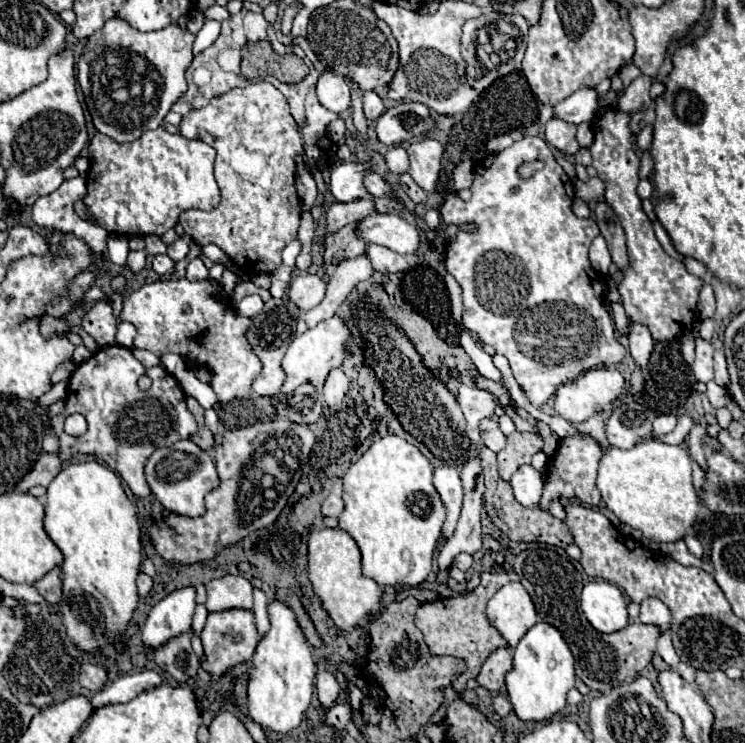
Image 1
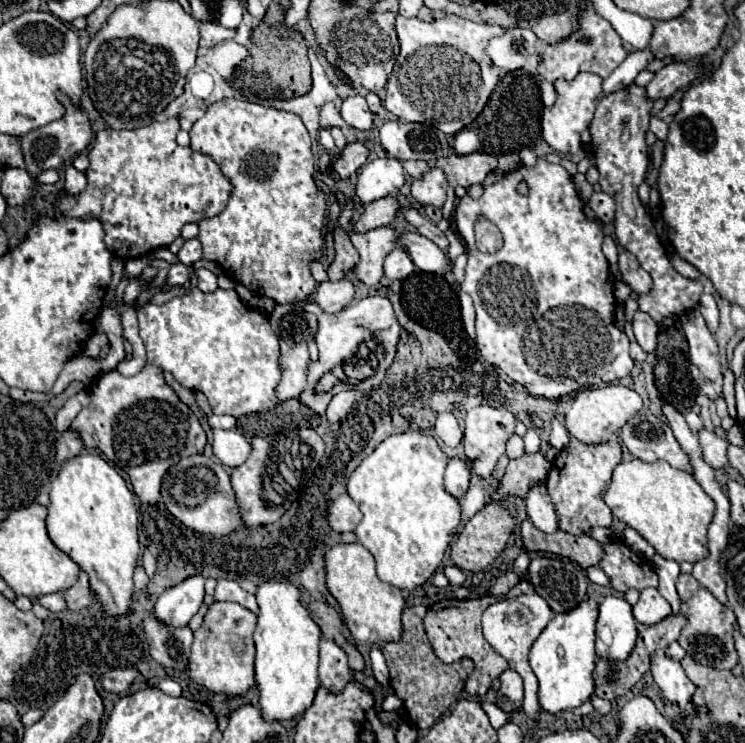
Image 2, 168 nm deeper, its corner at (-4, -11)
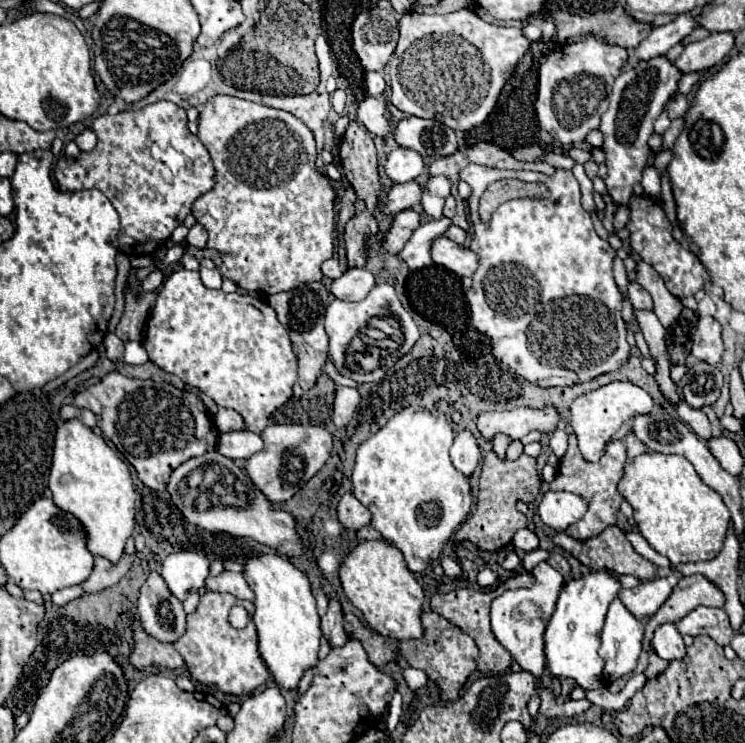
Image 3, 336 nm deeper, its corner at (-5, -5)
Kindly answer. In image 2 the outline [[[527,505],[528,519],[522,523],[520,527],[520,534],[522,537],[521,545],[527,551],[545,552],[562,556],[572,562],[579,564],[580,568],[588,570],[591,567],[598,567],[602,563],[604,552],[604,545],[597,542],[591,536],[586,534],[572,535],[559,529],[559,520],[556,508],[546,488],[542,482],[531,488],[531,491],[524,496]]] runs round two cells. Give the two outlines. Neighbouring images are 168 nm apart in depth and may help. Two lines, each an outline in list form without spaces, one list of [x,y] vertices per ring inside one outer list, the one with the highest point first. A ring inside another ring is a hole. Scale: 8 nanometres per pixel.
[[[542,482],[531,488],[531,491],[524,496],[527,505],[527,516],[531,523],[539,530],[546,533],[553,533],[559,530],[559,520],[556,508]]]
[[[529,519],[520,527],[521,545],[527,551],[545,552],[562,556],[588,570],[602,563],[604,545],[586,534],[572,535],[563,530],[546,533],[536,528]]]

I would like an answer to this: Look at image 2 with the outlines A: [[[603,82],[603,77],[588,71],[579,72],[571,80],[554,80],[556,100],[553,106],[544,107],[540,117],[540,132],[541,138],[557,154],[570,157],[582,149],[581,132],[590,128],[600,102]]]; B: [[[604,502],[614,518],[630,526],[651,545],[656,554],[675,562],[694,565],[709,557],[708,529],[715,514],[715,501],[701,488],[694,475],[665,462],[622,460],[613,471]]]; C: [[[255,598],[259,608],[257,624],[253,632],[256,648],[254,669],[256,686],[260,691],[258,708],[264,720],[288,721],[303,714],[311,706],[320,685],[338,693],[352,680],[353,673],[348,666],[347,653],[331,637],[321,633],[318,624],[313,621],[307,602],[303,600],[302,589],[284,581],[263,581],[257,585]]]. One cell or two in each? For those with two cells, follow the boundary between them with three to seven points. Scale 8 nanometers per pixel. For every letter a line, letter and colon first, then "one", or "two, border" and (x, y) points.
A: one
B: one
C: two, border (322, 635), (318, 641), (319, 658), (317, 664), (320, 684)

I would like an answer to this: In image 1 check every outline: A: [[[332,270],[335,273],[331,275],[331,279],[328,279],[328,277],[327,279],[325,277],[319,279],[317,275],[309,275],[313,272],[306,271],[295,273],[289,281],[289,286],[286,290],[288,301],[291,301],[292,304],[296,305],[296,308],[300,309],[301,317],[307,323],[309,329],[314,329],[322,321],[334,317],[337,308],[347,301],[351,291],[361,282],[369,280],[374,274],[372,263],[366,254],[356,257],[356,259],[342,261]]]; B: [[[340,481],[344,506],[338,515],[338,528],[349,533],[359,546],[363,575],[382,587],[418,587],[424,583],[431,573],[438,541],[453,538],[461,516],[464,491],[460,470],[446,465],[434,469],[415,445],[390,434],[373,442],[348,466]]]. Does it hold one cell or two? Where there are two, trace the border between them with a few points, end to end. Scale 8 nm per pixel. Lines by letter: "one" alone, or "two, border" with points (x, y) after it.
A: two, border (325, 279), (325, 288), (320, 301), (301, 313)
B: two, border (434, 469), (431, 482), (445, 513), (439, 534), (440, 538)

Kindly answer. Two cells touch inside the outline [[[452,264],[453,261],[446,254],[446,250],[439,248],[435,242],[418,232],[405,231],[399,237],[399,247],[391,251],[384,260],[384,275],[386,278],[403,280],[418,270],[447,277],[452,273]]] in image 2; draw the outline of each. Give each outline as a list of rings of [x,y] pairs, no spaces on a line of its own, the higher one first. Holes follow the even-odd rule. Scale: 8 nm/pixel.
[[[405,231],[399,237],[399,247],[407,249],[418,271],[440,274],[447,277],[452,273],[453,261],[446,250],[418,232]]]
[[[402,247],[395,248],[384,260],[384,275],[386,278],[403,280],[416,270],[410,252]]]

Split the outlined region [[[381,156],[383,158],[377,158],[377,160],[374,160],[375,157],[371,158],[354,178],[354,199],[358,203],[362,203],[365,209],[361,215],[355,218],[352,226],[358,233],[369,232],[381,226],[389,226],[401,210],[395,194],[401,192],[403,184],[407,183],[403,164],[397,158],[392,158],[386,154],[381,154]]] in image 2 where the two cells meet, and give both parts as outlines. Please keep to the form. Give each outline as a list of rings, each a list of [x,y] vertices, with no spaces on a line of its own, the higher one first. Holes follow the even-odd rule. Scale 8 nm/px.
[[[381,154],[383,158],[371,158],[355,176],[354,199],[363,205],[385,196],[401,192],[407,183],[407,175],[401,160]]]
[[[395,194],[364,205],[364,209],[363,213],[355,218],[352,226],[358,233],[369,232],[381,226],[389,226],[401,210]]]

